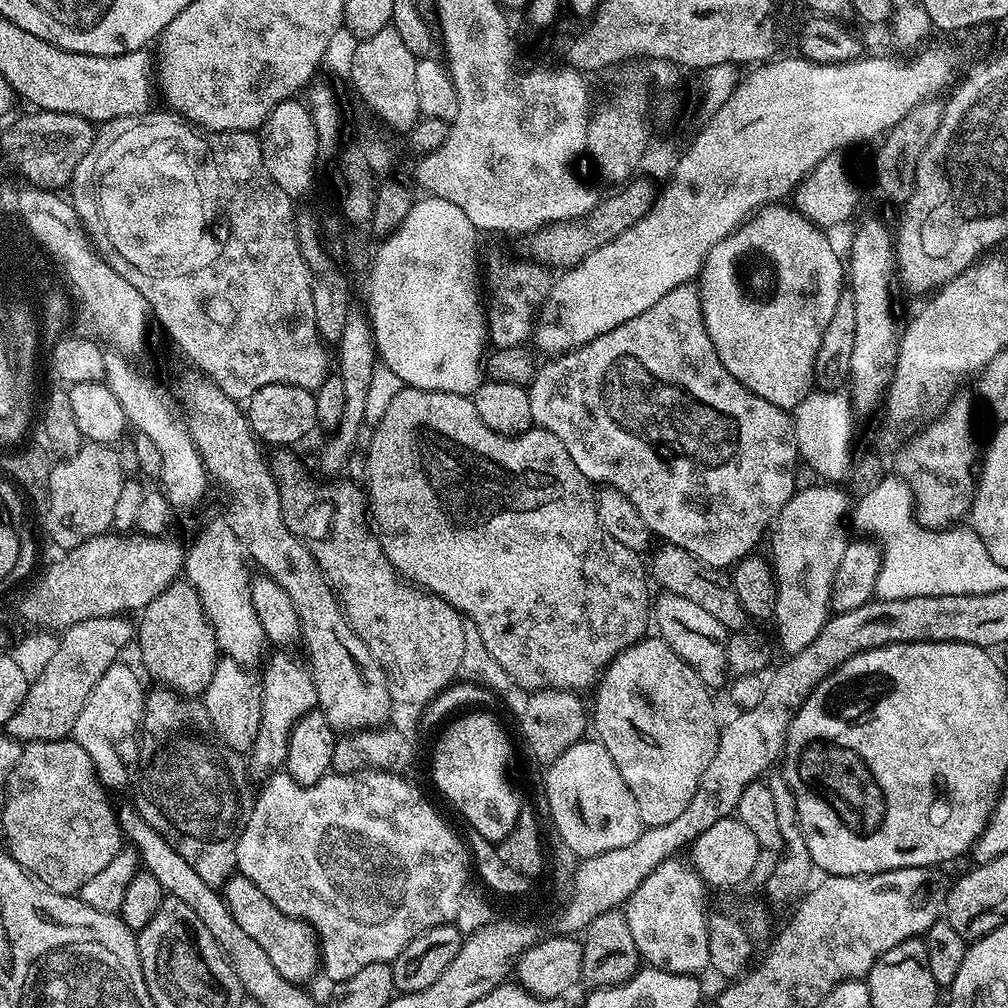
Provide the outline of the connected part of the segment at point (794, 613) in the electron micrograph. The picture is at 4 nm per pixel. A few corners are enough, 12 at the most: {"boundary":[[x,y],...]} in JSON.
{"boundary":[[840,486],[801,487],[770,532],[774,621],[793,653],[830,617],[850,541]]}

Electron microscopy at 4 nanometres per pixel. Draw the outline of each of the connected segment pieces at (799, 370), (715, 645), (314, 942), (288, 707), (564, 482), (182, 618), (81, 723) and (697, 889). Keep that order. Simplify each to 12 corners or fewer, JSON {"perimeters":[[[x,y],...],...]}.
{"perimeters":[[[773,202],[700,267],[704,325],[742,386],[814,390],[846,264]],[[666,591],[654,628],[709,690],[726,677],[729,633]],[[233,874],[222,895],[282,978],[303,985],[322,964],[315,928]],[[276,656],[262,675],[262,718],[246,768],[283,769],[294,726],[318,705],[312,673]],[[401,387],[366,446],[405,580],[517,685],[591,689],[649,577],[544,428]],[[173,582],[134,640],[157,685],[203,697],[216,669],[212,627],[192,585]],[[117,662],[90,690],[71,739],[105,789],[129,787],[146,688]],[[662,862],[622,911],[649,968],[710,965],[706,885]]]}

